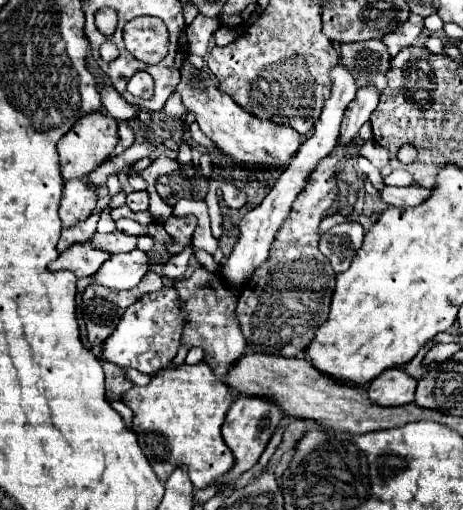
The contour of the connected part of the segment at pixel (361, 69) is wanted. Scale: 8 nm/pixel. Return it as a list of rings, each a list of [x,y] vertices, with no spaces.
[[[366,40],[356,44],[340,44],[340,58],[346,62],[350,74],[358,82],[358,88],[374,84],[380,92],[386,86],[386,70],[390,66],[390,56],[380,40]]]

